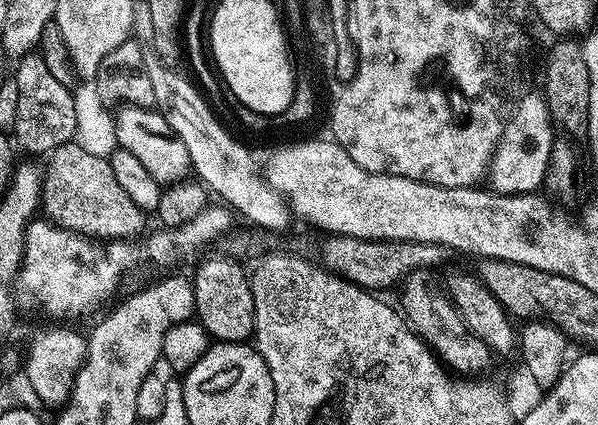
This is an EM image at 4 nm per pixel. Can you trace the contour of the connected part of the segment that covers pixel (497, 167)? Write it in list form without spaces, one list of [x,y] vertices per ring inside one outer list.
[[[522,93],[517,100],[517,108],[513,117],[505,125],[503,136],[497,142],[493,158],[489,162],[487,182],[496,194],[532,194],[542,189],[547,172],[547,164],[551,160],[551,148],[553,147],[553,121],[549,115],[549,106],[545,103],[540,93]]]

